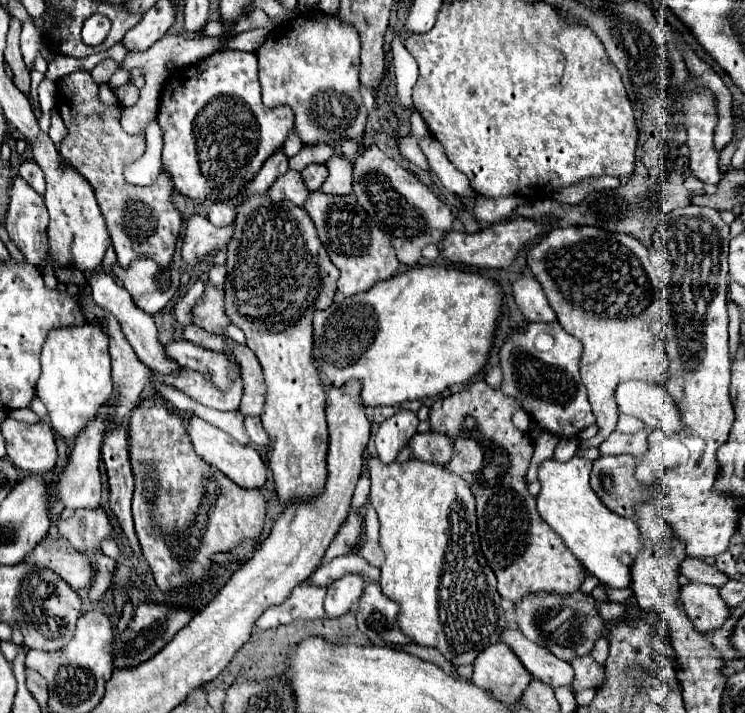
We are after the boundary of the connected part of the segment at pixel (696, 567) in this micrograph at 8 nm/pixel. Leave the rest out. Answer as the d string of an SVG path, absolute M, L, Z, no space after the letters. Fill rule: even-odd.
M684 558L680 564L680 574L684 574L692 582L702 582L702 584L712 584L712 586L722 586L728 576L720 572L714 566L708 566L706 562L698 558Z

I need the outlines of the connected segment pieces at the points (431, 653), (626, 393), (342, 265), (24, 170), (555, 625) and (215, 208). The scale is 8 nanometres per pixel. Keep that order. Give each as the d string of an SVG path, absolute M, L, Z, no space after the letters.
M388 644L388 646L402 648L404 652L410 652L410 654L414 654L414 656L422 658L422 660L428 660L428 662L440 666L442 670L446 670L448 674L456 676L456 670L450 666L450 662L446 662L446 658L444 658L438 650L434 650L434 648L422 648L422 646L418 646L418 644L402 644L402 646L398 646L398 644Z
M628 380L618 384L614 396L622 414L642 420L648 428L662 428L666 432L680 430L680 418L674 400L662 386Z
M310 192L310 196L304 202L304 210L310 214L318 238L324 244L332 264L340 270L338 290L344 296L354 296L370 286L374 286L380 280L388 280L396 274L400 262L396 258L396 250L386 234L376 226L376 222L368 216L364 208L360 208L354 194L348 196L332 196L324 192Z
M24 160L18 174L34 188L34 190L40 190L40 194L44 194L44 174L42 170L38 168L38 164L34 160Z
M526 594L522 598L522 604L514 606L516 610L516 622L518 628L526 634L526 638L538 642L540 646L546 646L554 656L570 662L574 656L590 654L596 638L604 634L606 624L600 618L594 598L588 594L574 594L574 596L560 596L560 594Z
M222 200L214 202L208 212L208 220L214 226L228 226L234 220L234 206L228 202L222 202Z

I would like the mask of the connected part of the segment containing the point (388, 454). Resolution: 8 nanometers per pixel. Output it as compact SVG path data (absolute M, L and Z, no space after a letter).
M398 410L392 418L380 424L374 442L376 442L376 454L382 458L382 462L394 462L398 452L408 444L408 440L416 432L418 422L420 420L416 412Z

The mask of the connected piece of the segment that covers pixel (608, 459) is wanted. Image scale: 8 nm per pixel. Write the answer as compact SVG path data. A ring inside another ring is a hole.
M602 456L592 464L590 486L598 498L616 514L624 518L634 516L632 504L636 500L652 500L654 496L634 480L634 456Z

